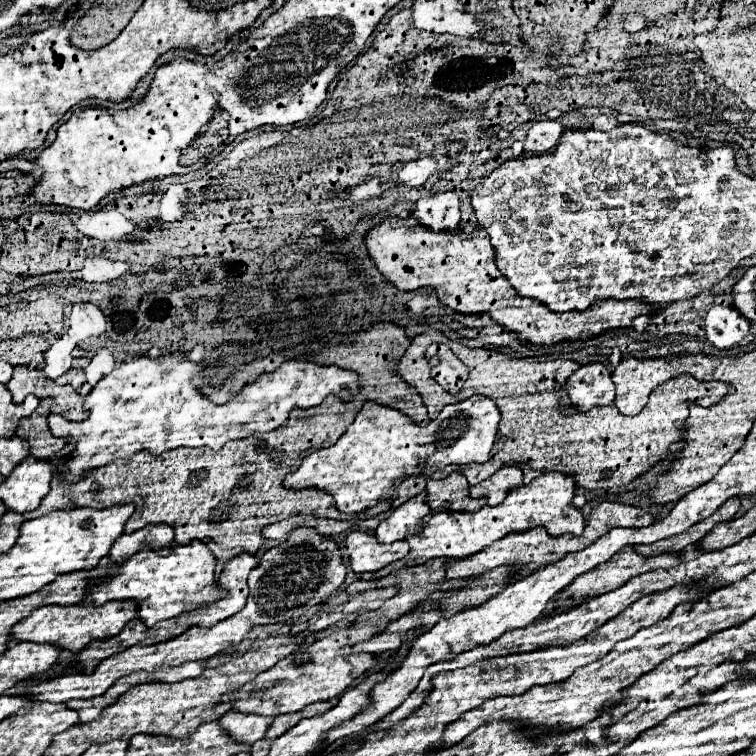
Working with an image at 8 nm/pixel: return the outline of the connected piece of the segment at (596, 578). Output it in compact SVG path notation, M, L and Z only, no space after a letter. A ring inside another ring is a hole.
M624 548L620 550L618 554L614 554L608 562L584 572L580 578L576 578L570 586L566 586L552 602L552 606L574 606L574 604L582 604L584 600L588 598L594 598L594 596L600 596L604 592L612 592L616 588L620 588L622 584L626 584L630 578L634 576L640 576L644 572L650 572L650 570L658 570L658 568L672 568L678 564L678 556L672 554L672 552L666 552L666 554L658 554L658 556L652 556L652 558L646 558L646 556L640 556L634 552L634 548Z

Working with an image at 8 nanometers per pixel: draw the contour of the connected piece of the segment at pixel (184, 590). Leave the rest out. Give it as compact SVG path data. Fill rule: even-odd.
M194 540L192 544L186 544L186 546L178 544L176 550L168 556L162 556L150 548L144 548L140 550L140 554L130 556L122 564L120 574L100 582L98 592L94 592L92 588L90 598L96 606L102 606L110 600L134 598L138 600L138 606L140 606L138 610L140 620L144 620L146 626L154 626L160 620L174 618L176 614L182 614L196 606L224 598L226 590L218 586L214 578L214 566L216 566L216 556L210 552L208 544L202 544L200 540Z

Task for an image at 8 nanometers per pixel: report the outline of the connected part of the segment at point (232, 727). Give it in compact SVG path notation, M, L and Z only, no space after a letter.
M228 710L218 722L224 730L228 730L228 736L232 740L244 746L252 746L256 740L264 738L264 732L272 724L272 720L274 718L268 718L268 716L240 714L240 712Z

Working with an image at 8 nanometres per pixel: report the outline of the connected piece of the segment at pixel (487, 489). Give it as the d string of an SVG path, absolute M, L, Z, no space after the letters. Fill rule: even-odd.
M504 466L496 474L486 478L484 482L470 486L470 494L472 494L472 498L486 496L488 504L496 506L508 496L508 492L512 488L516 488L520 484L522 484L522 470L516 466Z

